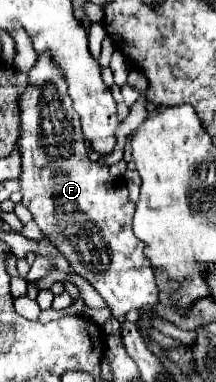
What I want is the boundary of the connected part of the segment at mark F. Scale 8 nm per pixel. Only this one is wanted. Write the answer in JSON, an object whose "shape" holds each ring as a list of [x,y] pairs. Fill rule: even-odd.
{"shape":[[[50,54],[38,56],[28,74],[28,88],[20,100],[20,148],[22,148],[22,176],[20,192],[22,204],[32,212],[34,222],[46,238],[72,262],[72,268],[86,278],[96,292],[106,300],[114,318],[122,324],[126,314],[134,308],[152,308],[158,302],[158,288],[154,270],[144,256],[144,244],[132,232],[134,204],[128,198],[128,188],[122,178],[114,178],[108,166],[88,160],[88,146],[82,136],[80,118],[72,108],[68,86],[62,70],[50,62]]]}

